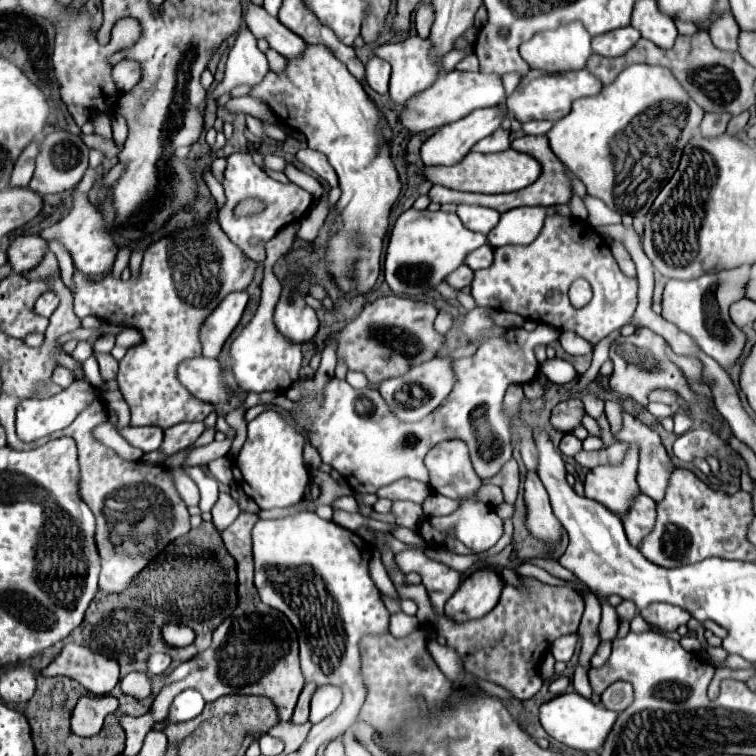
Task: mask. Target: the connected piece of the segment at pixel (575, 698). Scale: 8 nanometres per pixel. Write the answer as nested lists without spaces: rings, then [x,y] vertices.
[[[564,692],[564,694],[560,694],[560,696],[548,700],[540,706],[540,724],[542,724],[542,728],[554,740],[558,740],[558,742],[562,742],[562,744],[566,744],[574,750],[582,750],[582,752],[588,752],[588,750],[600,752],[608,732],[614,726],[616,716],[618,716],[618,712],[606,710],[604,706],[594,704],[592,700],[586,700],[578,692]]]

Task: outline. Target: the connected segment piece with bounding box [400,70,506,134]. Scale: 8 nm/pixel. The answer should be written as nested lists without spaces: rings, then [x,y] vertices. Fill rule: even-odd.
[[[454,70],[450,74],[440,76],[430,88],[426,88],[426,92],[420,92],[412,100],[408,100],[408,104],[400,112],[400,122],[412,134],[418,134],[418,132],[434,130],[444,124],[456,122],[475,110],[497,106],[505,100],[506,93],[500,82],[500,76]]]

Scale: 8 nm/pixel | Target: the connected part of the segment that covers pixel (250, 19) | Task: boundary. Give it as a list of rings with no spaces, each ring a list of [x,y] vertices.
[[[250,4],[244,20],[256,38],[264,38],[270,48],[278,50],[284,58],[296,58],[306,48],[306,42],[300,36],[292,34],[292,30],[280,24],[280,20],[270,16],[262,6]]]

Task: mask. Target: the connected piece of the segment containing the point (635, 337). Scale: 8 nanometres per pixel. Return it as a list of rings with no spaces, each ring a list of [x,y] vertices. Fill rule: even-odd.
[[[648,328],[638,330],[638,334],[632,334],[628,338],[618,338],[610,348],[610,360],[614,362],[614,372],[610,376],[610,390],[620,396],[632,398],[634,402],[638,402],[644,408],[648,406],[648,394],[656,388],[672,388],[688,402],[688,406],[696,404],[698,396],[690,390],[680,368],[668,360],[666,350],[668,350],[668,342]],[[642,358],[644,358],[644,368],[640,366]]]

